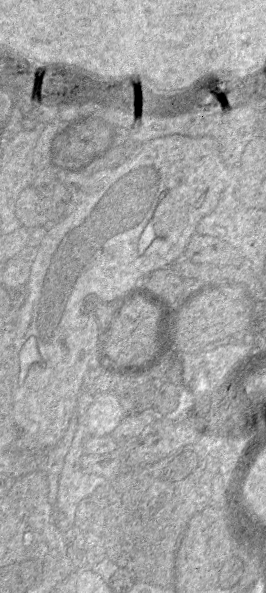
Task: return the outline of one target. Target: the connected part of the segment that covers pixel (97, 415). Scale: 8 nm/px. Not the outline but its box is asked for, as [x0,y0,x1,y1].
[86,393,124,437]

